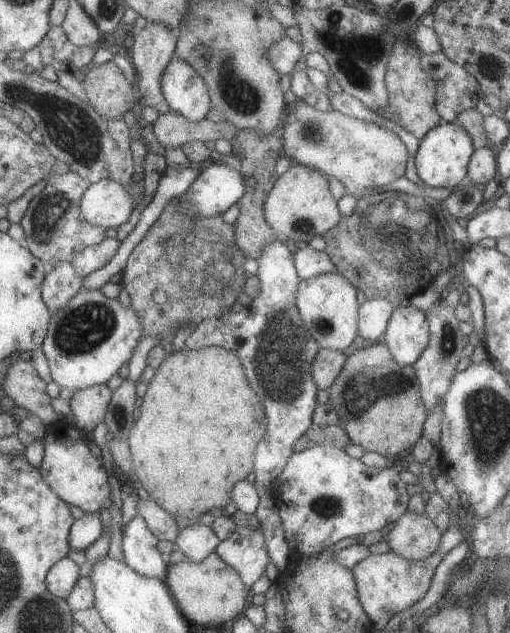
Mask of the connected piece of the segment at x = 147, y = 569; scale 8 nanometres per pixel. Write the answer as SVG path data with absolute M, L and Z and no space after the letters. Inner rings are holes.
M136 515L121 532L124 562L140 576L165 583L168 562L156 549L157 538L145 520Z

